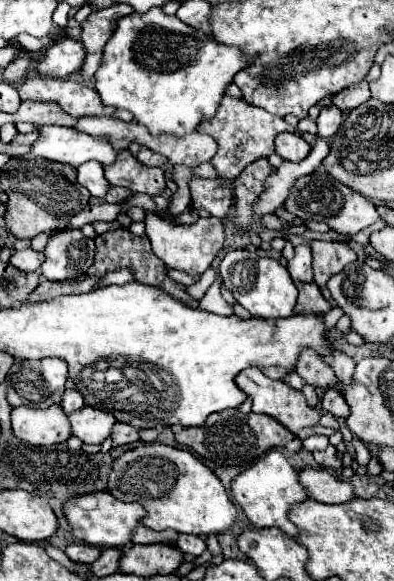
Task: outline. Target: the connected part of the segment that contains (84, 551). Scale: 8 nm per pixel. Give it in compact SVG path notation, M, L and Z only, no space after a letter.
M73 544L67 546L65 554L73 560L73 562L85 562L85 564L93 564L97 560L97 556L101 556L101 550L89 544Z

